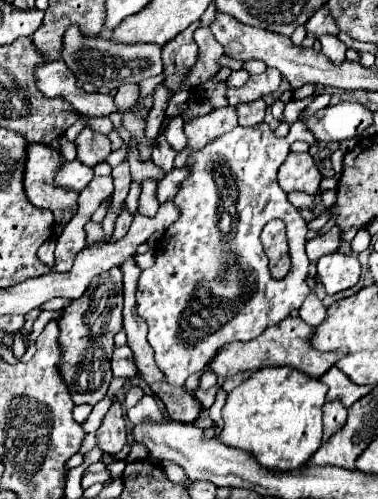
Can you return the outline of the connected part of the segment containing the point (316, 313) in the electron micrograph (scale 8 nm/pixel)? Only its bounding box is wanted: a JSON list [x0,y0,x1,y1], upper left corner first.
[300,275,326,328]

